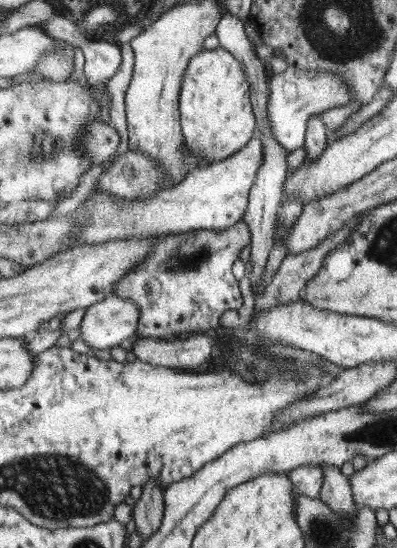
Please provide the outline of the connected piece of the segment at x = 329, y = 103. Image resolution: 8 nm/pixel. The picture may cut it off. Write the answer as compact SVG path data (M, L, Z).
M288 65L284 72L268 71L270 96L268 101L268 124L272 128L272 136L291 151L304 146L308 119L320 115L325 110L350 102L352 90L346 80L334 72L316 72L298 69Z

